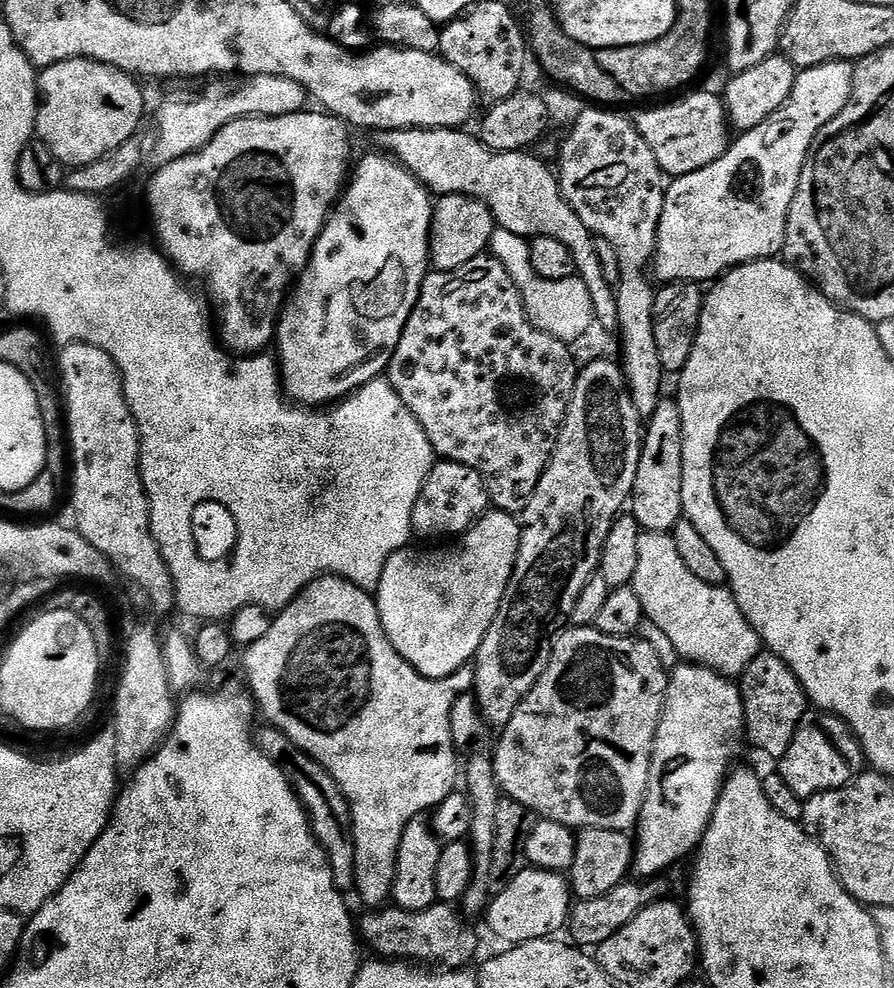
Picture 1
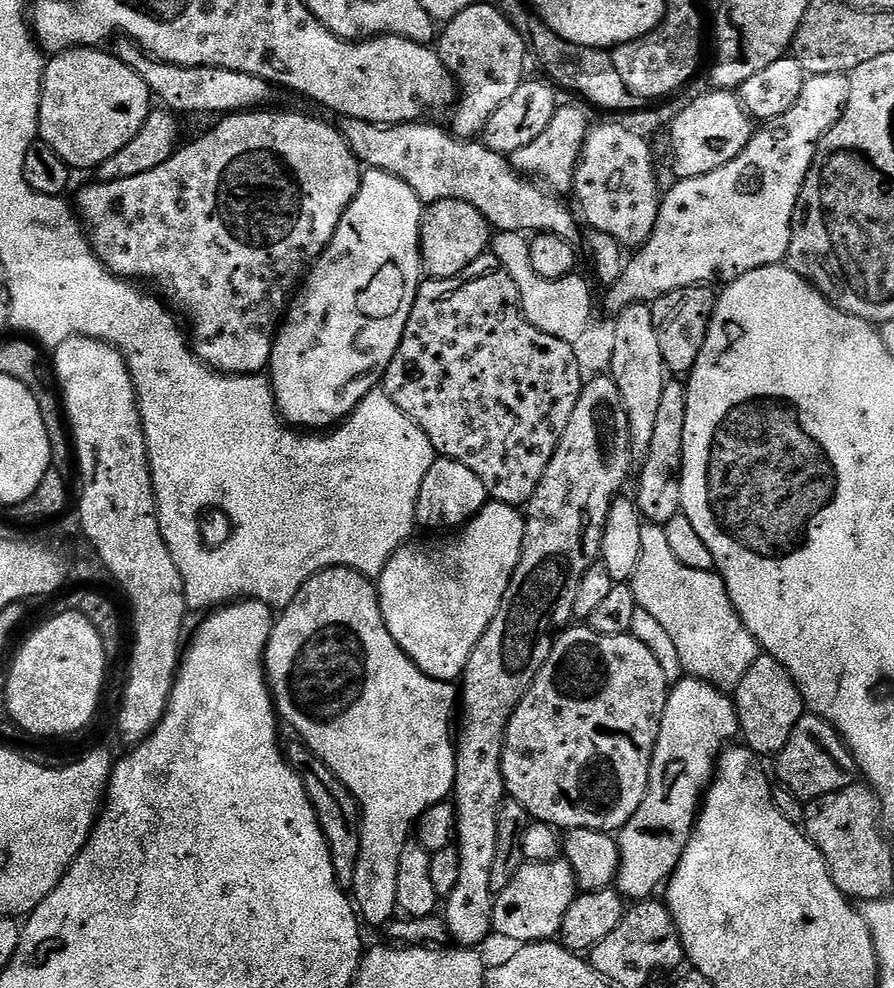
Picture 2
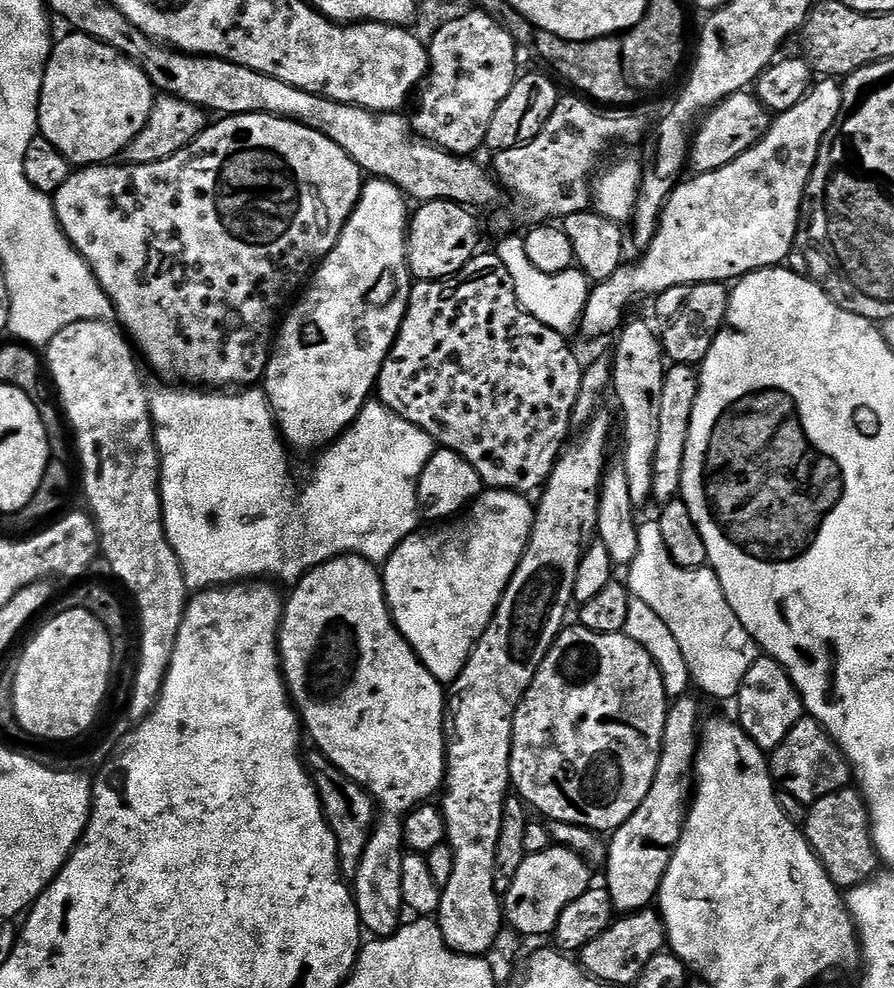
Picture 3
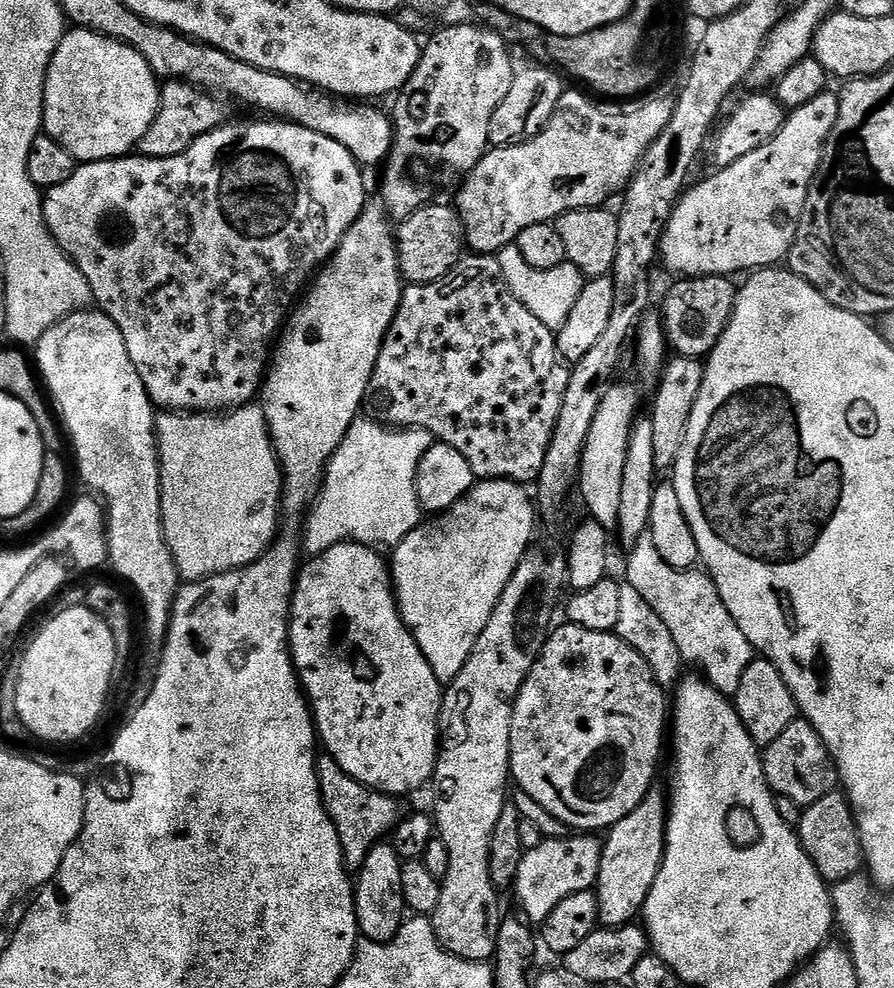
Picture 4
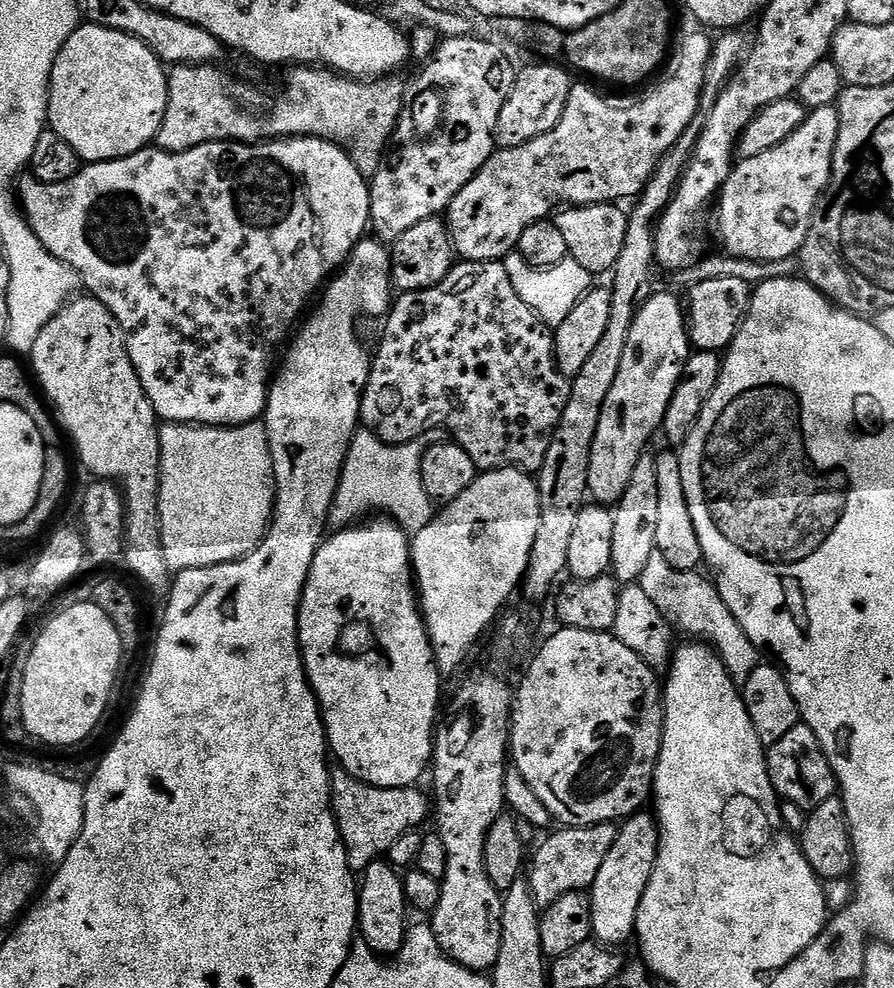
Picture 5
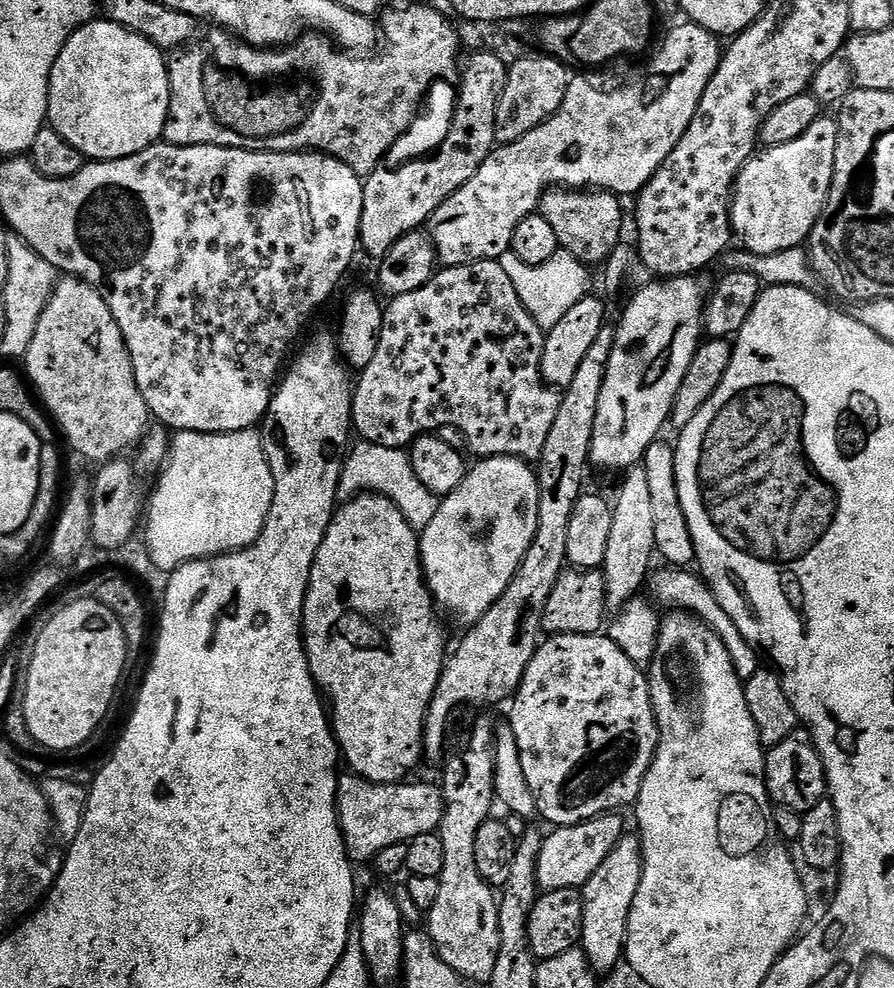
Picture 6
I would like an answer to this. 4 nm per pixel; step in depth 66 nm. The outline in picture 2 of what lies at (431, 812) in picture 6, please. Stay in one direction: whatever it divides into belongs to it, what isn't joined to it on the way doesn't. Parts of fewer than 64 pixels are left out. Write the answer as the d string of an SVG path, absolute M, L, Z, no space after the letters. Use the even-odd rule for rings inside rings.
M295 743L289 748L287 745L286 759L289 766L302 778L304 789L308 791L312 809L316 812L326 842L330 846L336 883L345 890L351 889L354 882L356 859L360 853L360 806L355 796L350 794L347 786L317 756L309 752L303 743Z

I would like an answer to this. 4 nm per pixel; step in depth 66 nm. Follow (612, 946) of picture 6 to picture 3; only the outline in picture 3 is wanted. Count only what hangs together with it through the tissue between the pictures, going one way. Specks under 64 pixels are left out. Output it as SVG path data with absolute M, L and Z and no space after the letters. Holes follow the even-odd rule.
M691 698L677 699L669 707L664 741L660 747L658 770L650 786L650 794L642 798L642 806L611 833L607 841L608 858L603 865L606 885L613 909L617 913L643 912L660 895L660 883L670 866L672 852L684 829L686 805L690 800L690 781L694 776L698 729L702 724L700 708Z

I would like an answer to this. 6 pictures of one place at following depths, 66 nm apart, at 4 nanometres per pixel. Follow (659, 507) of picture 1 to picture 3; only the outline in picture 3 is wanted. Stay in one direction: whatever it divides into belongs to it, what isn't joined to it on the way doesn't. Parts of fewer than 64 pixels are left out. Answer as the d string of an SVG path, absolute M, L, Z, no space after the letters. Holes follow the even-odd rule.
M672 364L665 371L664 381L662 382L662 399L658 402L658 448L654 450L653 501L672 501L680 495L682 462L686 454L690 414L694 412L694 398L699 385L700 377L697 369L691 364Z

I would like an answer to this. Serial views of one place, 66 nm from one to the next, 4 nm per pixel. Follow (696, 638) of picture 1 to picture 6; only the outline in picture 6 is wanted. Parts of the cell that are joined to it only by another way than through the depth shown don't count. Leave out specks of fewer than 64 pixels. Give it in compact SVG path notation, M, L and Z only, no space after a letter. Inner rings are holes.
M673 566L662 568L664 569L657 576L655 573L651 577L650 588L652 584L653 594L665 604L665 609L690 612L706 626L710 626L714 630L714 634L718 634L718 638L722 638L741 682L754 678L754 674L762 666L761 653L752 648L750 642L746 642L746 638L742 638L742 630L738 630L738 626L734 626L730 614L726 614L726 610L722 610L722 606L718 606L718 598L714 598L712 589L704 583L695 571L681 570L679 567Z

